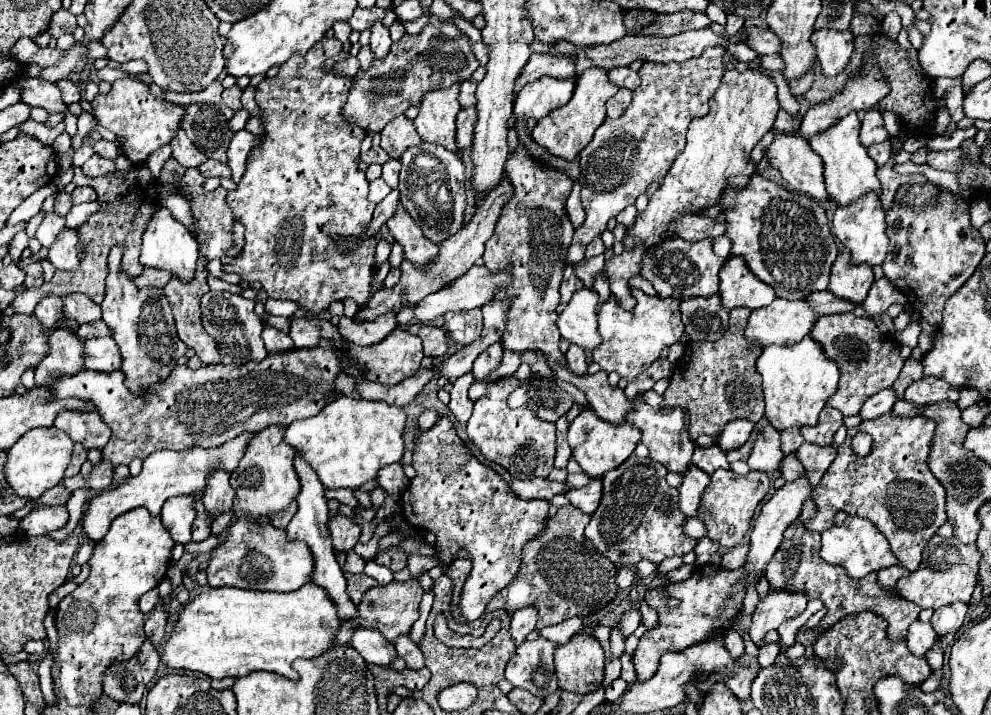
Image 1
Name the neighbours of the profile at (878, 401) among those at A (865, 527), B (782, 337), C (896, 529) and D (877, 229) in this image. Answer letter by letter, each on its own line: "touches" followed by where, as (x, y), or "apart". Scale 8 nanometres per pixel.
A: apart
B: apart
C: touches (877, 417)
D: apart

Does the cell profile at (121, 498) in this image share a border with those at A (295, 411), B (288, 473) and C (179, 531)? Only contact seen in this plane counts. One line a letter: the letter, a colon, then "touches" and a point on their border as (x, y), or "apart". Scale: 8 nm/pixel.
A: touches (198, 446)
B: touches (243, 454)
C: touches (170, 498)

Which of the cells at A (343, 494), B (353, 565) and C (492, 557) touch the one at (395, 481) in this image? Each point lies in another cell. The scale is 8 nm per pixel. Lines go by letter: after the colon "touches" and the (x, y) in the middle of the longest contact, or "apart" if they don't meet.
A: apart
B: apart
C: touches (407, 487)

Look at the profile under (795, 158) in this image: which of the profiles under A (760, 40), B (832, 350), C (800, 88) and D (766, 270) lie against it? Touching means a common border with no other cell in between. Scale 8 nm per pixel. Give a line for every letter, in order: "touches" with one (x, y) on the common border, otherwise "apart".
A: apart
B: apart
C: apart
D: touches (803, 193)

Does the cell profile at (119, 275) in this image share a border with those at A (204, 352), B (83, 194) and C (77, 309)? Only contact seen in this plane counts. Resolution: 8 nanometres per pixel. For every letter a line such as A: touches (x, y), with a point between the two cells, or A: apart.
A: touches (173, 319)
B: apart
C: touches (101, 312)

